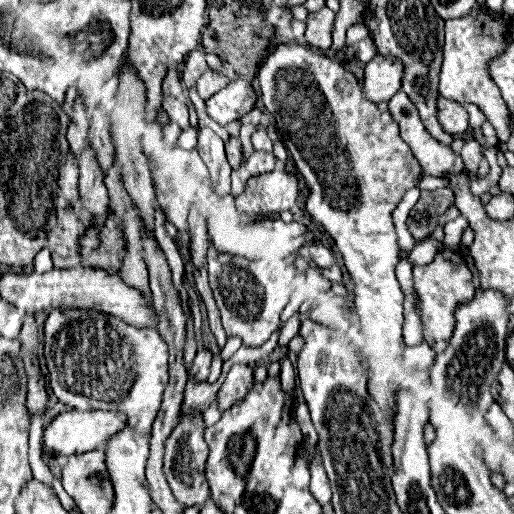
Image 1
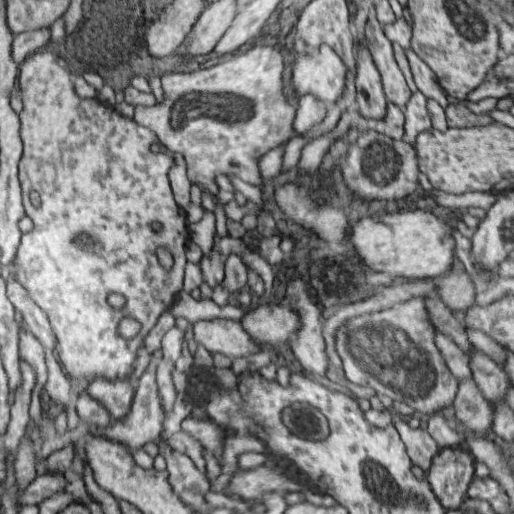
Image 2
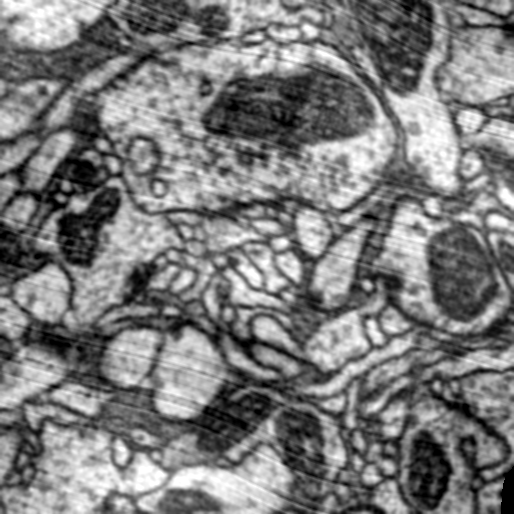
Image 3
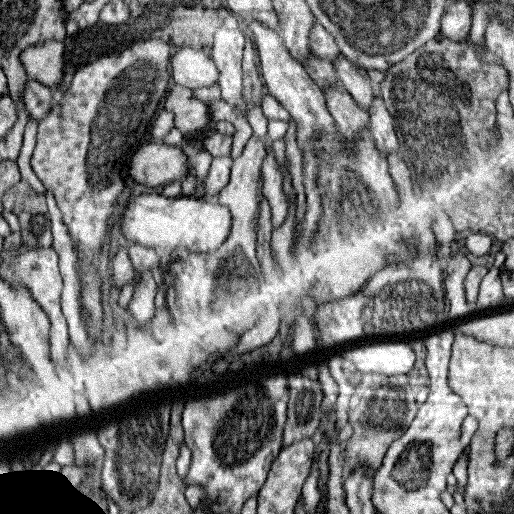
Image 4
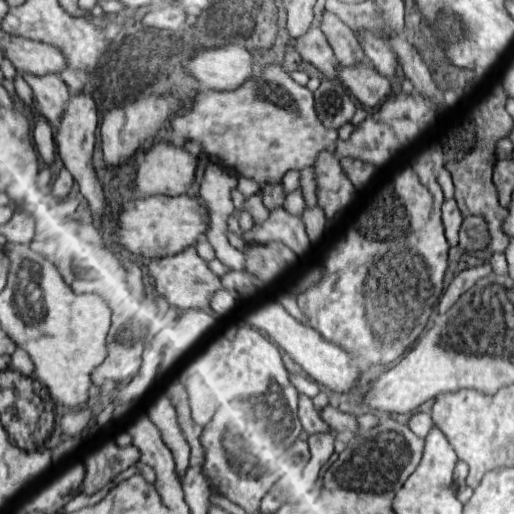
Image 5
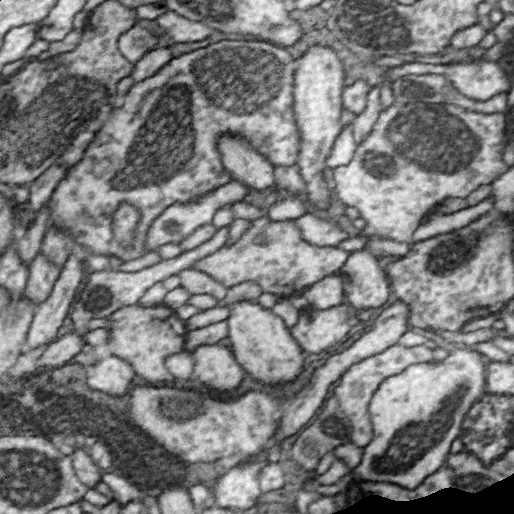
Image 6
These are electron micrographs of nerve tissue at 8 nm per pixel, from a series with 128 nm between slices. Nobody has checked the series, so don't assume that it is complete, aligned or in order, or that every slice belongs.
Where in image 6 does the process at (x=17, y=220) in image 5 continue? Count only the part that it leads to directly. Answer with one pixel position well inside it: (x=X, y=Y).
(x=321, y=507)

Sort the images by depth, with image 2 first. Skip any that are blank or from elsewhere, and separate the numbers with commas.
2, 3, 5, 6, 4, 1

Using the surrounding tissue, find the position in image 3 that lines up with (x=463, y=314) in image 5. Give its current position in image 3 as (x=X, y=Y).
(x=379, y=48)

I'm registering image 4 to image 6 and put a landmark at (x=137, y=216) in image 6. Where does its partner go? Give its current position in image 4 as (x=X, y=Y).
(x=309, y=164)

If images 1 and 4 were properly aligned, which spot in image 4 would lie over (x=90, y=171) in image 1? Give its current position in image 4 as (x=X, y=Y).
(x=366, y=158)

